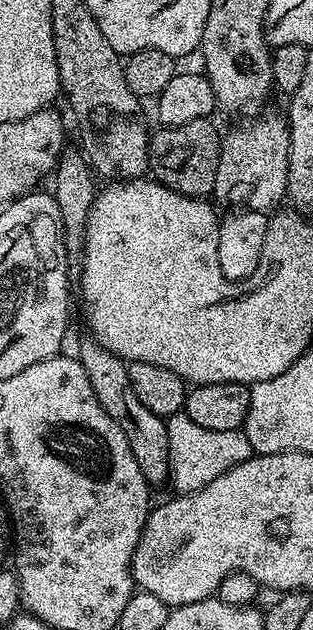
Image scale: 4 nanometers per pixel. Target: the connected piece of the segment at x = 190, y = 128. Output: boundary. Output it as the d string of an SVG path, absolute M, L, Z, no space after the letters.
M192 119L180 127L162 127L150 139L149 172L163 185L190 197L209 198L216 183L216 167L220 167L222 137L210 119Z

